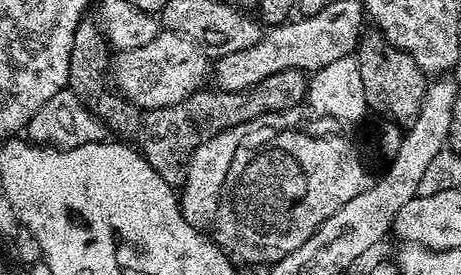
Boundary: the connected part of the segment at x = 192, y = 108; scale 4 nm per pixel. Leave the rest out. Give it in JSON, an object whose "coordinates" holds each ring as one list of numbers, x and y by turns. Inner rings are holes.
{"coordinates":[[281,70,281,74,272,74,270,78,265,78,265,82,257,82,257,86,252,88,236,92,200,90,173,106,144,111,141,129,143,157,149,162,149,166,153,166,153,170,157,170,157,174,161,174,161,178,165,178,167,184,182,186,197,146,201,146,219,132,258,116,300,107,304,103,308,86,301,84,303,75,304,73,297,70]]}

